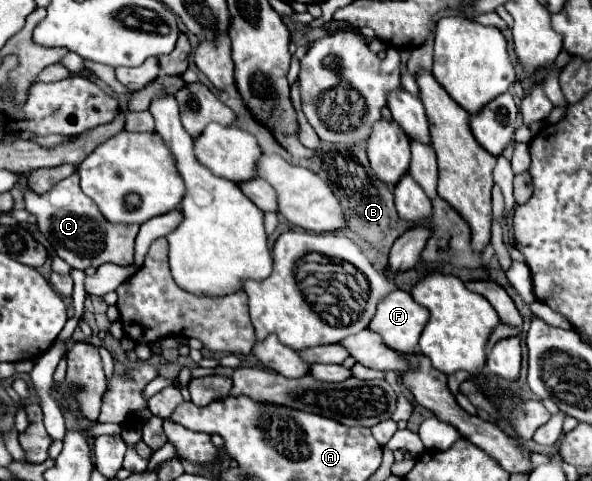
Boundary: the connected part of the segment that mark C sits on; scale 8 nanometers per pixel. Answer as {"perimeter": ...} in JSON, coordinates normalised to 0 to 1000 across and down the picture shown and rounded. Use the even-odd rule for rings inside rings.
{"perimeter":[[[132,360],[105,372],[74,405],[61,405],[54,393],[47,393],[41,414],[44,439],[64,451],[68,480],[95,518],[98,534],[105,534],[122,559],[142,563],[176,547],[220,551],[220,543],[226,543],[226,493],[233,489],[236,468],[186,468],[186,459],[172,455],[159,418],[139,401]]]}

